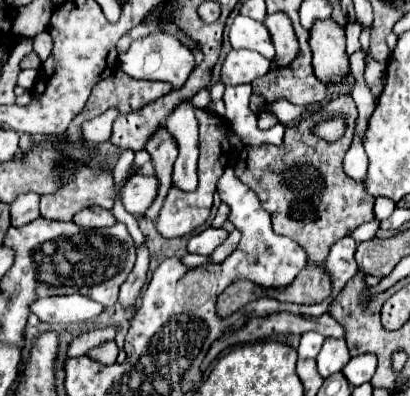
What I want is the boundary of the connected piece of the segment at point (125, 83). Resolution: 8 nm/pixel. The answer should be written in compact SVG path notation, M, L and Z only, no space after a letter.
M119 70L119 72L115 72L113 76L101 80L101 82L93 88L93 92L91 92L91 96L89 96L85 108L71 120L71 124L69 124L69 128L67 128L67 136L69 136L71 142L77 142L77 140L81 140L81 124L83 124L85 120L91 120L91 118L99 116L99 114L103 114L107 108L113 108L113 106L117 106L121 112L139 110L141 106L145 106L145 104L149 104L149 102L153 102L153 100L157 100L157 98L169 94L171 90L173 90L173 88L171 88L171 84L167 84L167 82L135 80L135 78L131 78L131 76L127 76L125 72Z

